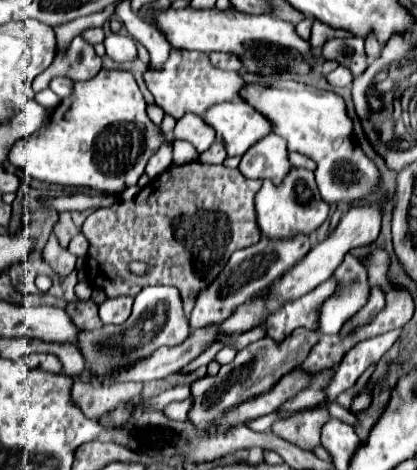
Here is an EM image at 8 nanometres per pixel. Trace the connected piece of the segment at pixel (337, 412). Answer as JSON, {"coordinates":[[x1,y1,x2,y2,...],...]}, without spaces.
{"coordinates":[[330,404,329,406,327,406,327,410,329,411,329,414,332,418,337,418,352,426,355,426,357,423,355,416,338,404]]}

